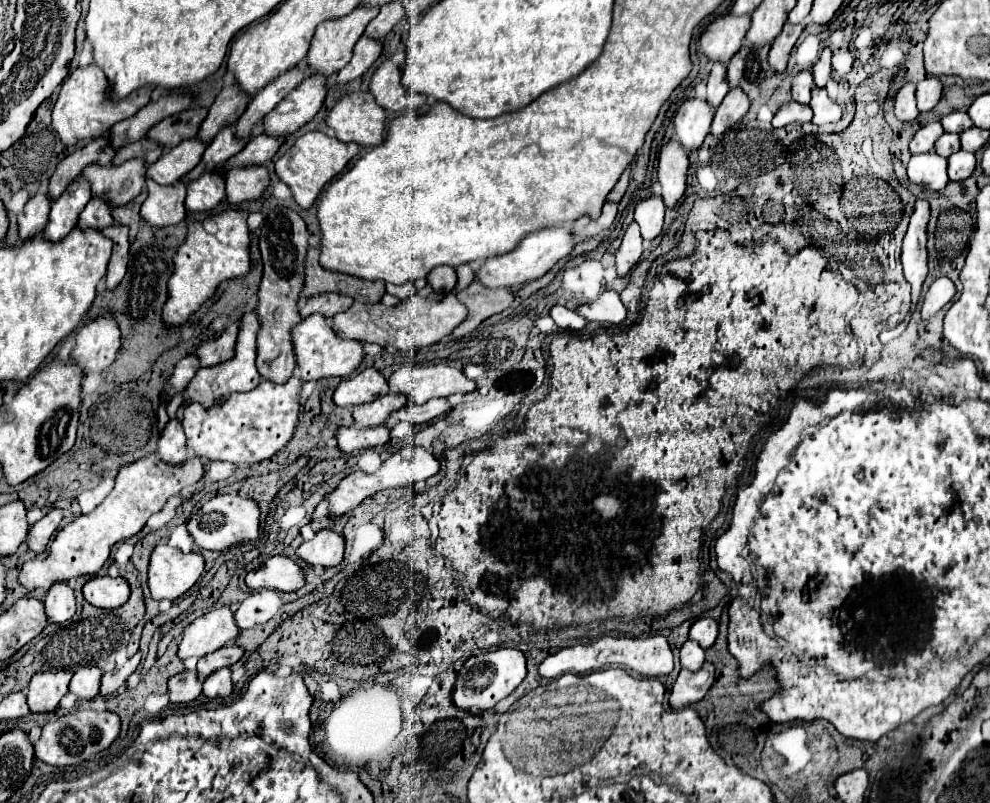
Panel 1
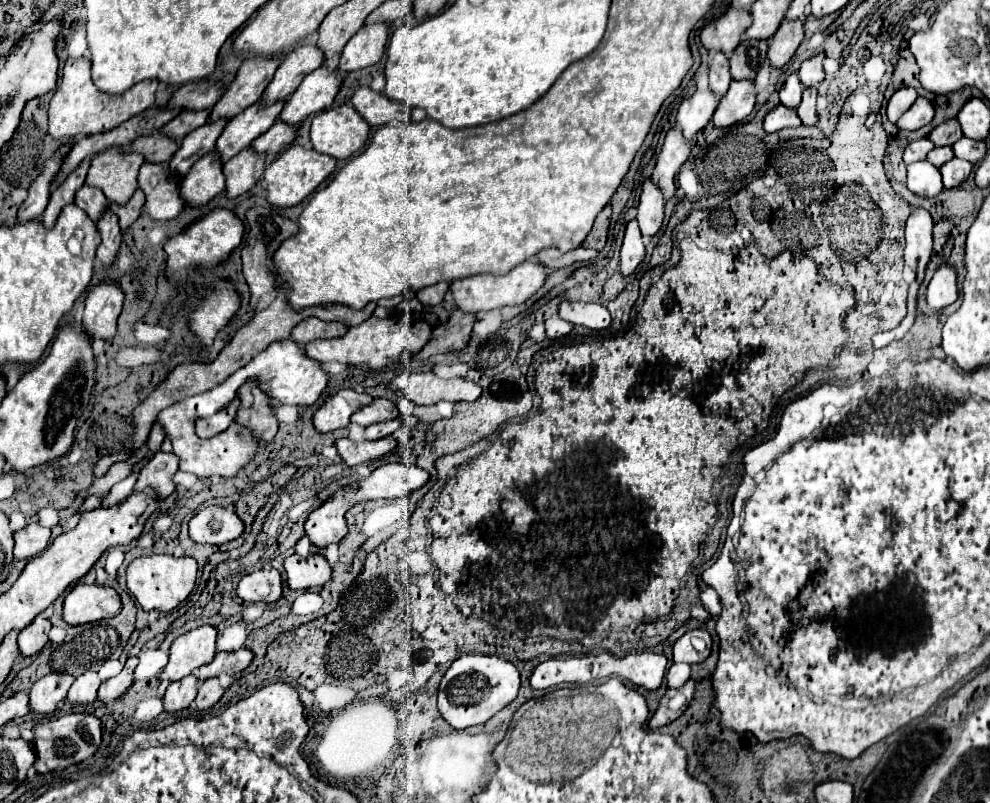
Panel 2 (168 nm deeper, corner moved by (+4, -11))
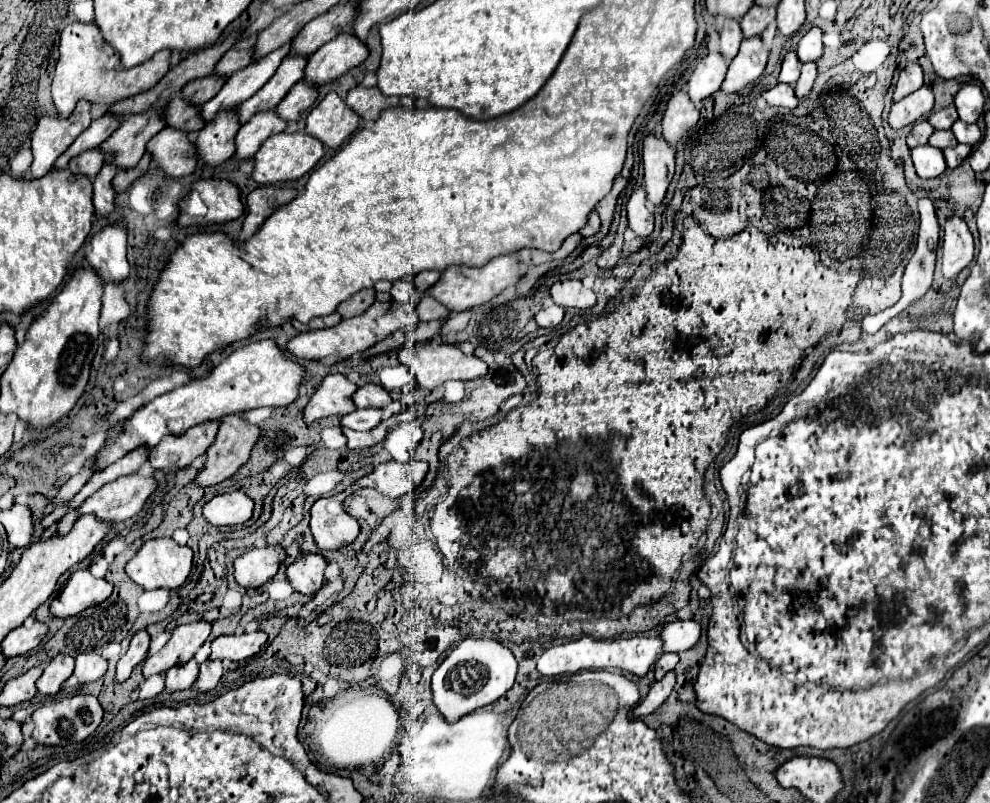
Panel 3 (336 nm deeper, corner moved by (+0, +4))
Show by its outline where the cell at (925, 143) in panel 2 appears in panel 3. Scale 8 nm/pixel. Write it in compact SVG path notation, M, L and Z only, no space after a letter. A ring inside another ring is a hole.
M921 119L921 121L917 121L915 125L913 125L913 129L911 129L911 133L907 135L907 145L913 149L913 147L919 147L919 145L927 145L927 141L929 141L929 137L933 135L933 127L925 121L925 119Z

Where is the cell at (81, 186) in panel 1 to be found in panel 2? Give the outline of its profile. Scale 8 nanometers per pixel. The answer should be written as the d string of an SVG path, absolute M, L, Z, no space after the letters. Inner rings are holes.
M83 160L53 192L51 192L51 198L49 198L49 204L43 212L43 224L47 228L51 228L59 216L59 212L63 210L65 204L71 204L75 200L75 192L83 186L85 182L85 176L87 176L87 170L89 170L89 162L91 160Z

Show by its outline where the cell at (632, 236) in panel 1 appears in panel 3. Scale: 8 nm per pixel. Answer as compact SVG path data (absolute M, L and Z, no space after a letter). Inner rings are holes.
M639 187L633 191L629 203L627 203L627 219L629 227L637 237L649 237L653 231L653 213L647 209L645 191Z

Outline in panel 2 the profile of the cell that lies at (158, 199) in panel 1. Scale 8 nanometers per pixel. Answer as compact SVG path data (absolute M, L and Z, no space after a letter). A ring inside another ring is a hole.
M145 162L139 170L139 188L145 192L145 210L153 220L171 220L185 206L177 176L169 172L169 162Z

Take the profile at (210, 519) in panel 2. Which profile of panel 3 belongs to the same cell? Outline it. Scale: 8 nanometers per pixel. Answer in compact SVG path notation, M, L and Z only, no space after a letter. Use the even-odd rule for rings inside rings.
M233 491L233 495L215 495L203 505L203 517L217 527L245 523L251 519L251 515L253 501L241 491Z

